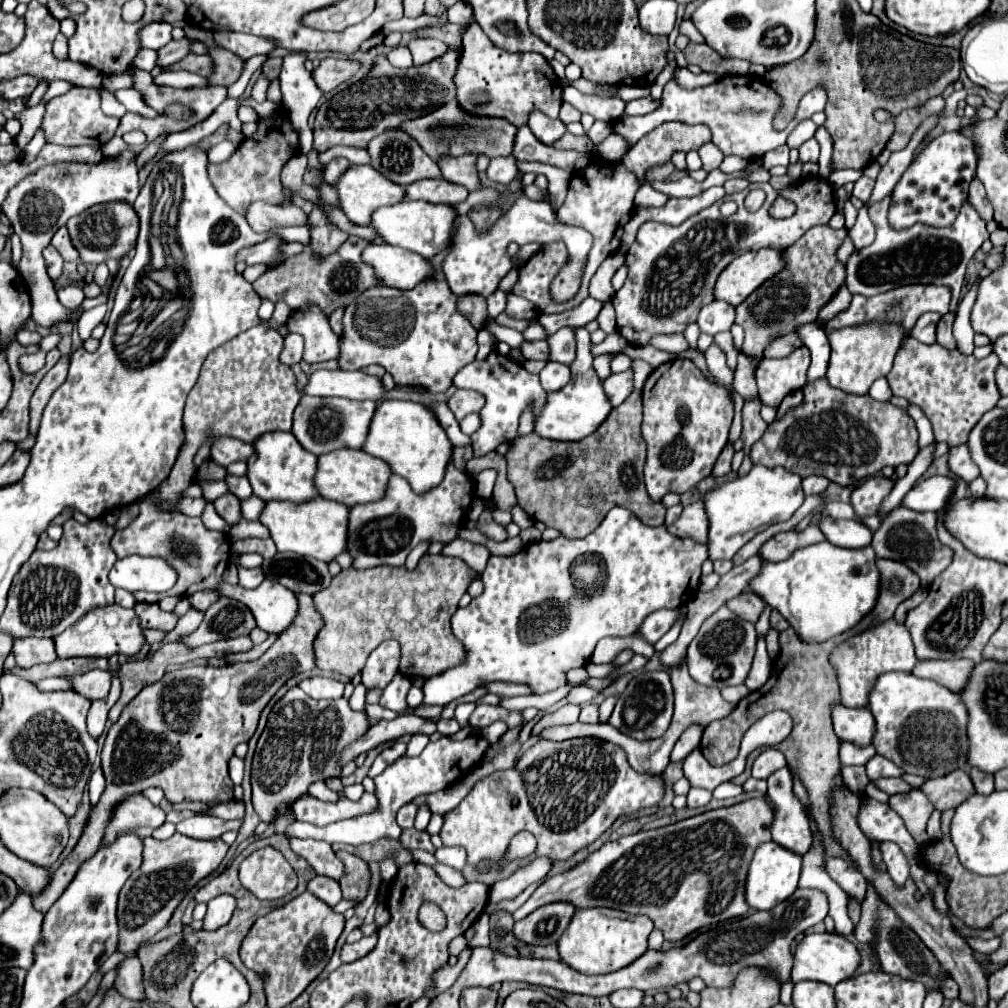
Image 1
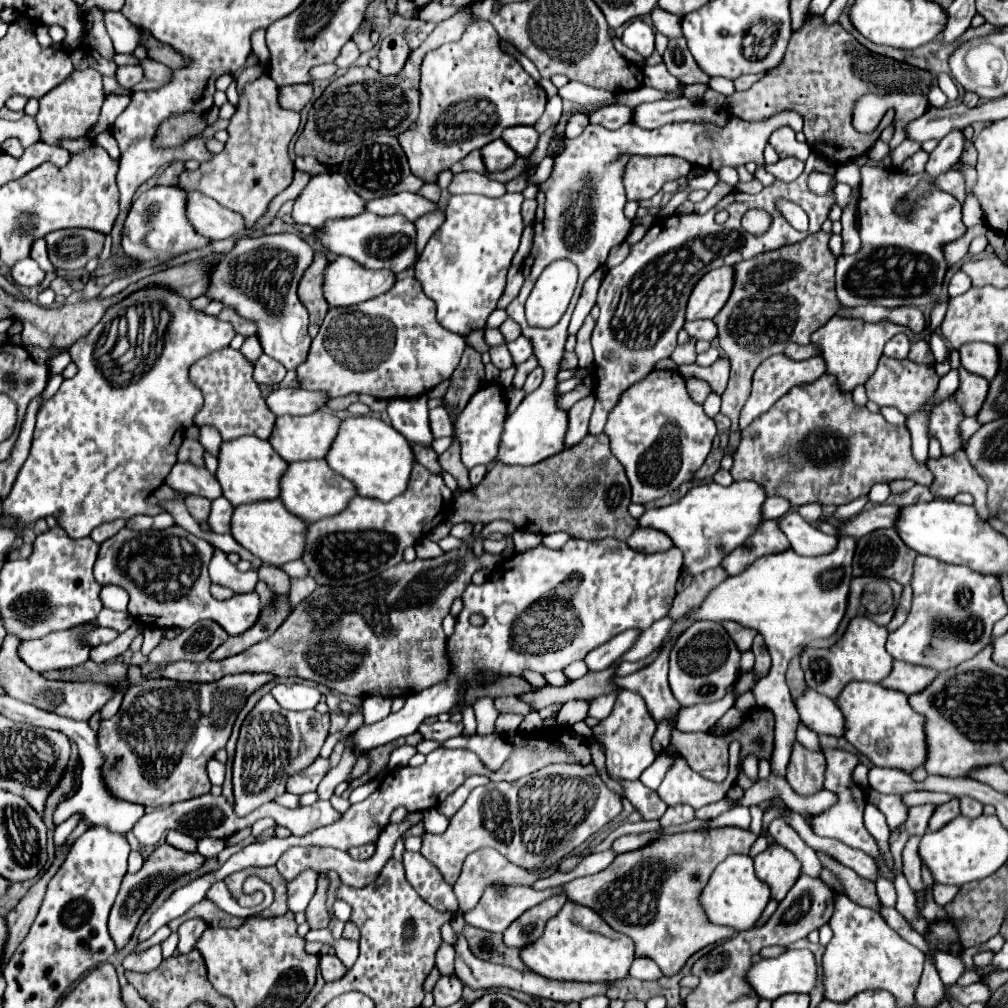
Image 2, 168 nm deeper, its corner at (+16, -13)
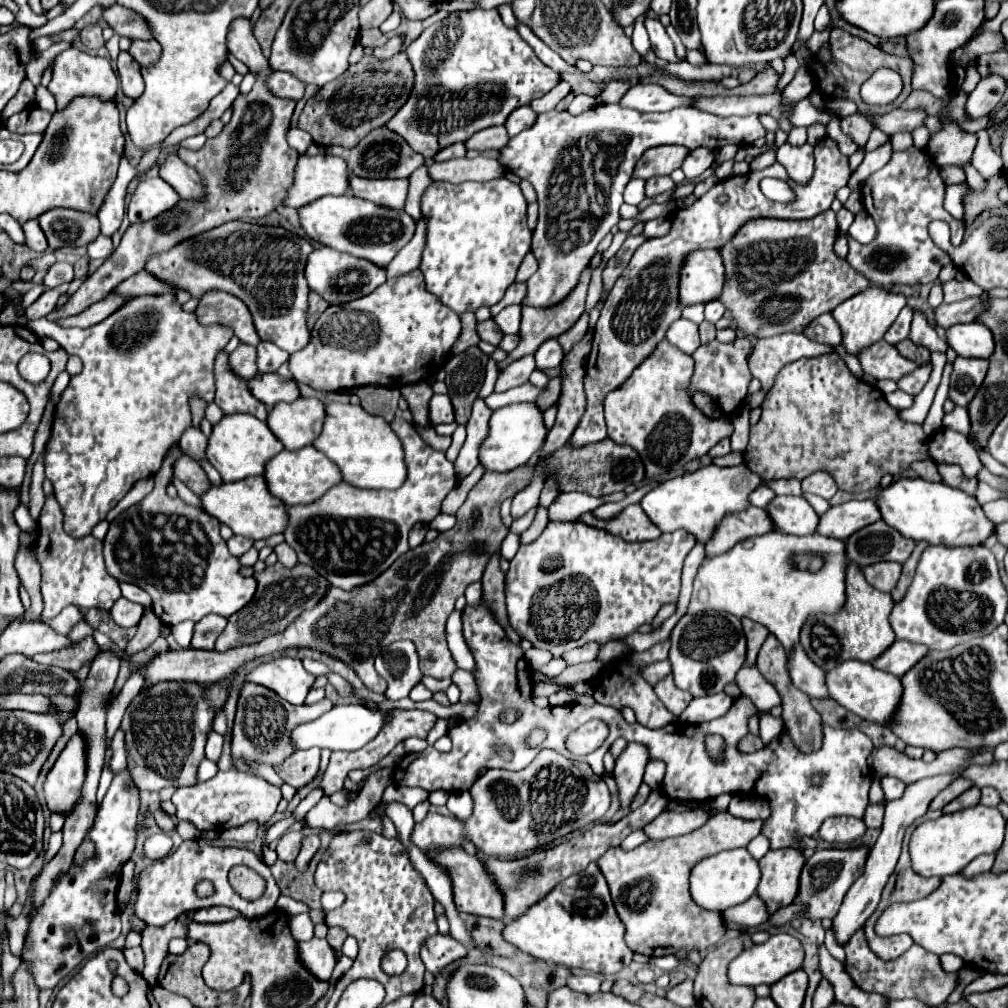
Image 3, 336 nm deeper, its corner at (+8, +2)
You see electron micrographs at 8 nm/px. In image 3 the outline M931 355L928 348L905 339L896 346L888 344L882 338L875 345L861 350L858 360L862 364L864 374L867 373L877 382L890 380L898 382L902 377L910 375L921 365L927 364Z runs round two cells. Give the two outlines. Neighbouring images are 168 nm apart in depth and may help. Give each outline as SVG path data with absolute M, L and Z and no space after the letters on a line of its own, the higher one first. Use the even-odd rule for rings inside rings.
M884 338L875 345L869 345L861 350L858 360L862 364L864 374L867 373L877 382L880 380L898 382L920 367L916 362L904 357L899 349L888 344Z
M910 338L900 341L899 344L896 344L895 348L899 349L904 357L916 362L916 364L920 366L927 364L927 361L931 359L931 351L928 350L928 348L924 348L922 345L916 345L916 343L910 341Z

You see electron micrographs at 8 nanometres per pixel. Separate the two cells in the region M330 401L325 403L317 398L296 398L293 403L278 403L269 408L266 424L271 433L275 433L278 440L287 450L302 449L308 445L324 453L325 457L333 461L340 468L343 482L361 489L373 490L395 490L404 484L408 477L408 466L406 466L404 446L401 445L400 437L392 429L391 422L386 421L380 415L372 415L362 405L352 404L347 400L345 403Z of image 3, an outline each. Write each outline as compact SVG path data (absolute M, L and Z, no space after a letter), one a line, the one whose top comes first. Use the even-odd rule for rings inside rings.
M296 398L293 403L278 403L269 408L266 424L287 450L313 445L325 420L325 402L317 398Z
M330 401L325 404L325 420L323 428L313 448L324 453L340 468L343 482L361 489L395 490L404 484L408 477L404 446L400 437L392 429L391 422L380 415L372 415L362 405Z

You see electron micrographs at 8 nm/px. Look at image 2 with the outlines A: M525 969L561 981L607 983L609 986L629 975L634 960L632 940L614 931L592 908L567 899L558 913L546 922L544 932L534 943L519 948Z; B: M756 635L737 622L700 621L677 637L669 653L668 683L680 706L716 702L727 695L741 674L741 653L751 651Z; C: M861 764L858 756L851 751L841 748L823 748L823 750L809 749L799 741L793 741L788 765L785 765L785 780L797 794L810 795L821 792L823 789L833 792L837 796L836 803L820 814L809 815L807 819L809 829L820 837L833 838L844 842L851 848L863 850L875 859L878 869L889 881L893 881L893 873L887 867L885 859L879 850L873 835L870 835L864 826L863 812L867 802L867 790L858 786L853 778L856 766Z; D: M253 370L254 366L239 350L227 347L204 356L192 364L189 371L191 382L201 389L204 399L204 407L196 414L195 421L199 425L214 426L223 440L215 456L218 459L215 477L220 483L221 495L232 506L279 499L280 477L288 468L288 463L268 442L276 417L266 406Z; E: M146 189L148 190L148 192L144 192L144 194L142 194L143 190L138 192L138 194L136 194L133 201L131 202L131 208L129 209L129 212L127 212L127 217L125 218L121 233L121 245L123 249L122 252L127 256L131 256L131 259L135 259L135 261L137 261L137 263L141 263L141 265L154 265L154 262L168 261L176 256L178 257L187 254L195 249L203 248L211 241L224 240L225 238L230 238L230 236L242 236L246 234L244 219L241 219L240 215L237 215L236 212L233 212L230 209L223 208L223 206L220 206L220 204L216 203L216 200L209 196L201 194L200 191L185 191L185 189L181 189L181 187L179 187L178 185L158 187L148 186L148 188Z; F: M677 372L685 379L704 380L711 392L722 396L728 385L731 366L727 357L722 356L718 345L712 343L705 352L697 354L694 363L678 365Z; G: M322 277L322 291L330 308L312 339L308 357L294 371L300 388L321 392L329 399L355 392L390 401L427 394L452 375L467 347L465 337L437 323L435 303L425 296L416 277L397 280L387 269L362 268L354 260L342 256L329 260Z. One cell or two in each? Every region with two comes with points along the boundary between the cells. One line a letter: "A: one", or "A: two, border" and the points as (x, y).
A: one
B: two, border (723, 623), (723, 628), (741, 652)
C: two, border (822, 750), (824, 756), (823, 788)
D: two, border (266, 439), (246, 434), (223, 441)
E: two, border (186, 191), (184, 201), (185, 217), (189, 225), (209, 241)
F: two, border (721, 356), (706, 366), (695, 362)
G: two, border (396, 279), (386, 291), (363, 302), (351, 306), (330, 307)

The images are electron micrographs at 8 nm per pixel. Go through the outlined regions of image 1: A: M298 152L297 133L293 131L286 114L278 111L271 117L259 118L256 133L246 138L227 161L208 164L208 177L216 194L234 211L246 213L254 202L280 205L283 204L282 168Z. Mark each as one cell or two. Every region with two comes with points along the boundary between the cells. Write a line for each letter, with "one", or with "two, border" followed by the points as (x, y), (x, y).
A: one

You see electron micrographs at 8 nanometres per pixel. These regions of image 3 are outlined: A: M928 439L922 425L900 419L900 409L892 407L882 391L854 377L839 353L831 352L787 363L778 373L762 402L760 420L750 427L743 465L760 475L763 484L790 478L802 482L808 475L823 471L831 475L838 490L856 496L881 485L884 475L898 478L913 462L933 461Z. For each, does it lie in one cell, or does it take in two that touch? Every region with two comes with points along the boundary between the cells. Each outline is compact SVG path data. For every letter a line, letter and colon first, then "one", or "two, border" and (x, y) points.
A: one

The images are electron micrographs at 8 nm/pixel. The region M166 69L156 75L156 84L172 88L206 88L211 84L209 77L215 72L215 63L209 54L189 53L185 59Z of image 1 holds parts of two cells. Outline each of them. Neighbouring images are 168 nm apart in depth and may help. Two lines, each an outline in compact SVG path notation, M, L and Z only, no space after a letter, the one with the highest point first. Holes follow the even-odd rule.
M189 53L185 59L181 59L179 63L174 63L174 65L166 69L168 71L186 70L191 73L197 73L197 75L204 78L209 78L215 72L215 63L212 62L209 54L195 55L194 53Z
M186 70L168 71L156 75L156 84L172 88L206 88L211 84L209 78L204 78L197 73Z

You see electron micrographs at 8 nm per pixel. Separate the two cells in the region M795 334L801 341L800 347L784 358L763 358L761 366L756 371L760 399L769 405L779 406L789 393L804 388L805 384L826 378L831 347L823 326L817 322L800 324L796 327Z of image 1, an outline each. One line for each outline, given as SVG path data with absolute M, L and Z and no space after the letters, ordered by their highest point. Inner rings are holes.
M817 322L800 324L795 334L801 344L811 352L811 362L807 372L806 384L819 382L826 378L827 367L831 355L830 342L823 326Z
M801 344L784 358L763 358L756 371L761 401L779 406L789 393L804 388L811 352Z

